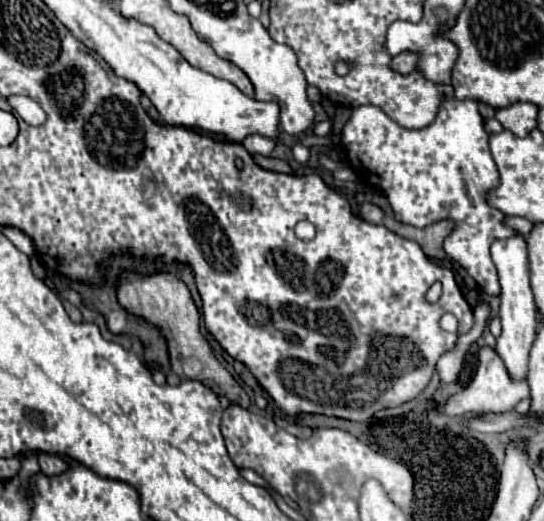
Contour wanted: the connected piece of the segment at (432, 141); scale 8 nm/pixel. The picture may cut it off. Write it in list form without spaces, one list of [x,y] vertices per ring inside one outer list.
[[[443,96],[435,120],[419,130],[407,130],[399,126],[389,116],[383,116],[383,110],[377,106],[359,106],[353,108],[351,118],[343,126],[341,140],[347,150],[351,168],[359,176],[361,172],[365,172],[369,182],[385,192],[399,222],[421,228],[429,222],[451,218],[457,226],[445,240],[445,252],[449,254],[449,258],[461,264],[469,276],[477,280],[479,288],[485,294],[499,294],[501,286],[497,286],[497,270],[493,266],[493,260],[489,258],[489,246],[497,238],[509,238],[509,234],[515,234],[515,230],[507,228],[503,224],[505,216],[499,210],[489,208],[489,204],[485,202],[485,190],[489,190],[489,186],[497,186],[497,166],[491,158],[489,135],[483,128],[483,118],[477,110],[475,100],[457,100],[455,96]]]

